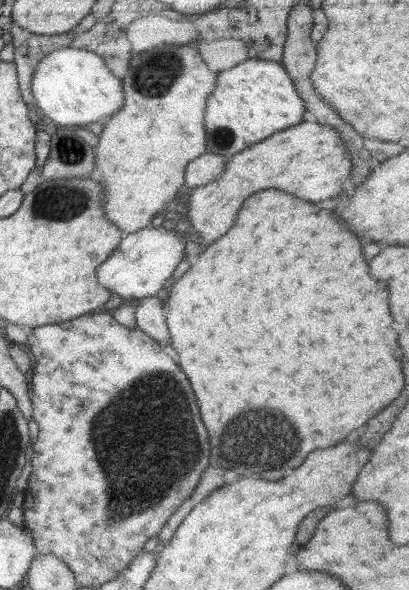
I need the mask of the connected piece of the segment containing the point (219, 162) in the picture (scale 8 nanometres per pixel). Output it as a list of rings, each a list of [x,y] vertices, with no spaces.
[[[206,151],[187,164],[184,175],[185,185],[191,189],[219,179],[225,169],[226,162],[226,159],[220,155]]]

